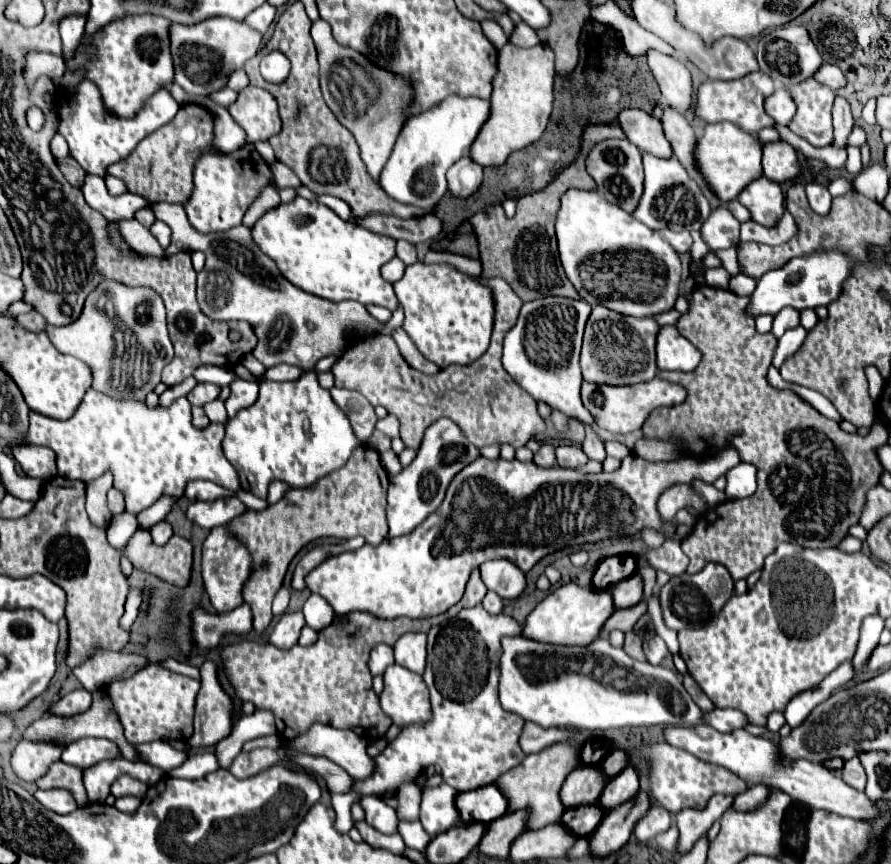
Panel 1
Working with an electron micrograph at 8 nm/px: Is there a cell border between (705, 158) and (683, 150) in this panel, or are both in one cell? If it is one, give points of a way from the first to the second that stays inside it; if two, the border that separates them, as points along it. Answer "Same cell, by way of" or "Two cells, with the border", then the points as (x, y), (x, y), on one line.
Two cells, with the border (698, 135), (696, 143), (693, 145), (693, 161), (696, 163), (696, 170), (701, 174), (701, 179), (709, 188), (709, 191), (716, 195), (721, 205)

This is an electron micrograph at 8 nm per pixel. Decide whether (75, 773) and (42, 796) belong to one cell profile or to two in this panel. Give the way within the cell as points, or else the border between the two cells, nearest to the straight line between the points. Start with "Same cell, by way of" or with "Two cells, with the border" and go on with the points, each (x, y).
Two cells, with the border (35, 788), (40, 790), (65, 788), (71, 792), (71, 795), (74, 795), (79, 807)

